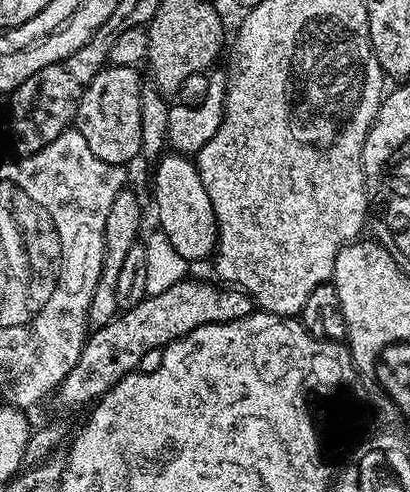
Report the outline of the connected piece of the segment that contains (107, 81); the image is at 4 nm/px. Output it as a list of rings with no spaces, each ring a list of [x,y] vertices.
[[[106,64],[105,68],[99,71],[99,75],[91,79],[87,91],[83,91],[75,128],[83,135],[83,139],[87,139],[87,147],[91,147],[91,152],[108,165],[128,166],[129,161],[138,160],[141,157],[141,133],[137,130],[137,124],[141,122],[139,107],[141,106],[143,78],[139,74],[137,69],[131,67]]]

